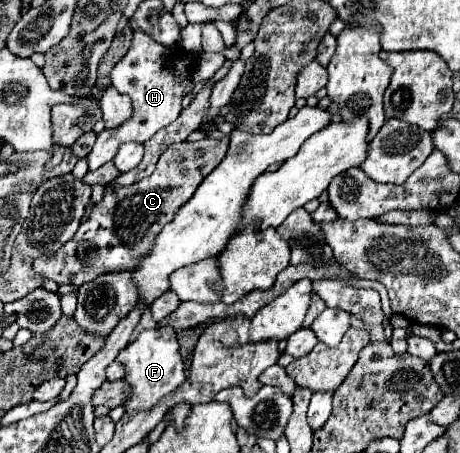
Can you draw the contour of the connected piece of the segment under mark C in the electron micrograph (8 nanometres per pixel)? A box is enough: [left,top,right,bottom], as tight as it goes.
[33,139,229,287]

